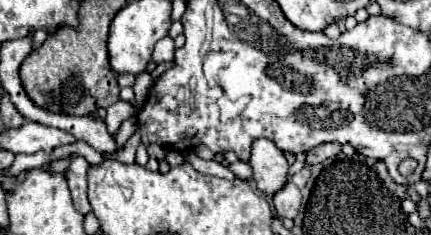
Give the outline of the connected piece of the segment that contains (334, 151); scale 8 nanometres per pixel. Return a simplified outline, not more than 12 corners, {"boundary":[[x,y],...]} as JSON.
{"boundary":[[326,142],[306,154],[306,162],[320,164],[336,158],[340,152],[338,142]]}

